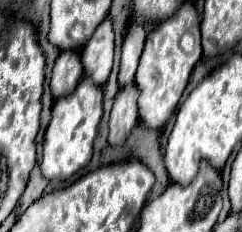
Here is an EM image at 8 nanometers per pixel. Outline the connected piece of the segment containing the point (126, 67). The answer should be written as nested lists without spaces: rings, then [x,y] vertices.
[[[131,24],[123,48],[121,48],[121,68],[119,68],[119,88],[133,84],[135,72],[139,66],[139,56],[143,52],[147,28],[141,28],[141,24]]]

